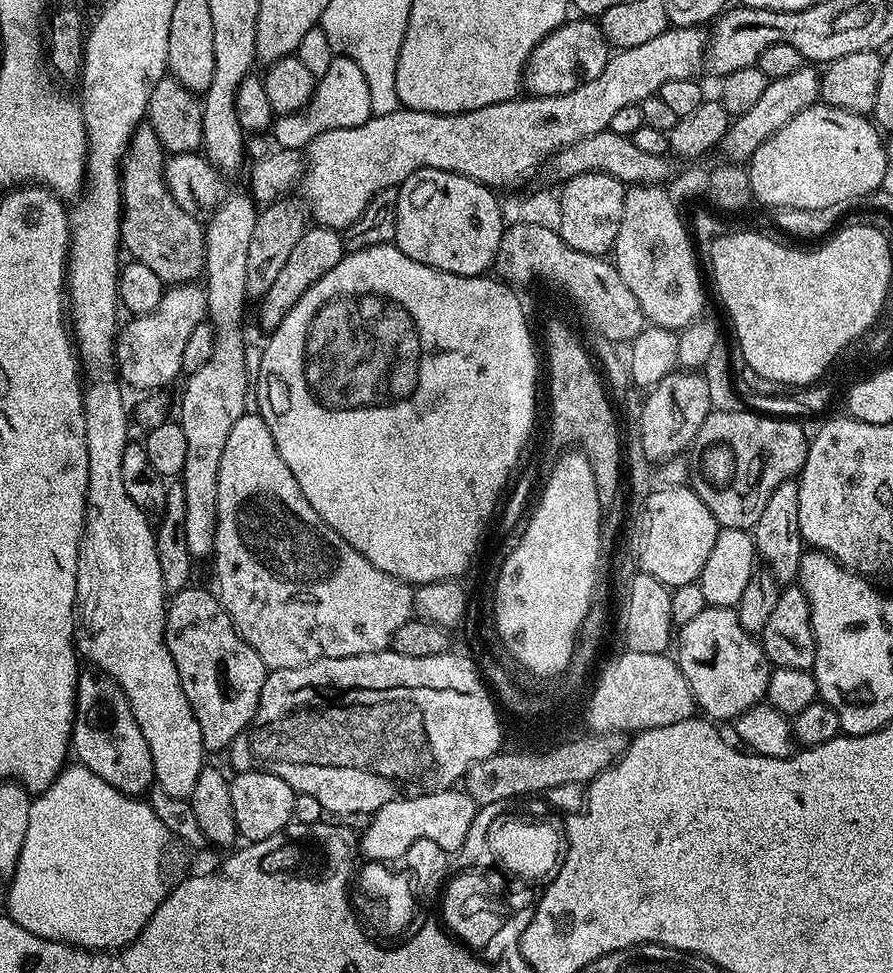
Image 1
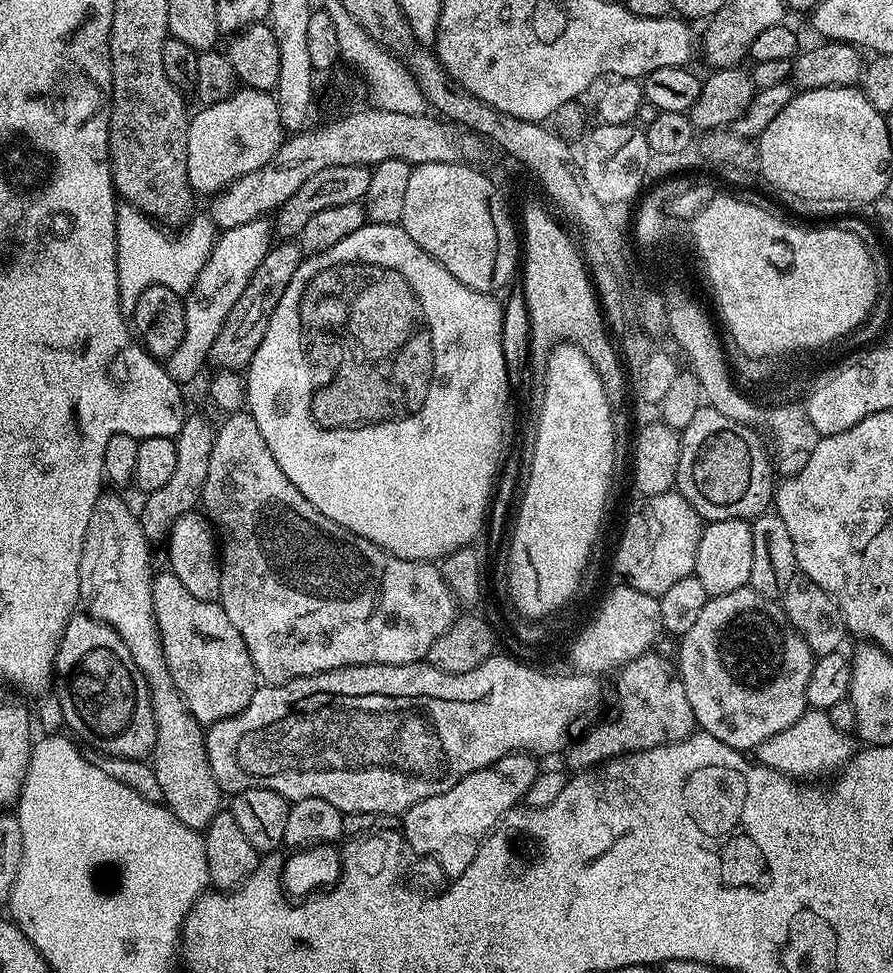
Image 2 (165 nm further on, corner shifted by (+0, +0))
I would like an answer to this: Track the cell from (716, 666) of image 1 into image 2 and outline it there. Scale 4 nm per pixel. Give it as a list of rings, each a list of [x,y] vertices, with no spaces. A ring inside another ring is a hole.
[[[751,586],[739,588],[730,594],[722,594],[721,596],[714,596],[708,599],[706,606],[702,609],[702,615],[694,621],[694,626],[690,626],[690,630],[686,630],[684,636],[679,637],[678,644],[680,644],[680,668],[678,664],[678,675],[680,681],[684,683],[686,698],[690,698],[690,710],[694,710],[694,718],[699,731],[718,738],[718,742],[726,742],[726,746],[737,750],[754,750],[759,744],[766,742],[766,738],[786,730],[786,726],[794,726],[794,722],[798,722],[798,718],[802,718],[802,714],[808,708],[806,686],[810,682],[814,654],[810,650],[810,646],[797,634],[795,628],[788,621],[788,616],[784,613],[783,607],[777,601],[767,600]]]

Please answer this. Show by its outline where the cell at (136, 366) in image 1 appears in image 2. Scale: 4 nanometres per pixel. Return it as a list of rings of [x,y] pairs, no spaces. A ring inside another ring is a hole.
[[[267,219],[246,222],[242,226],[225,228],[216,237],[206,266],[192,283],[192,289],[183,297],[186,314],[186,330],[184,337],[178,342],[178,348],[166,357],[166,367],[170,378],[181,386],[187,386],[204,364],[209,363],[208,355],[214,346],[214,338],[218,338],[218,330],[222,330],[222,322],[234,310],[234,302],[242,298],[242,290],[246,290],[246,282],[250,282],[250,274],[258,270],[262,258],[266,258],[269,248],[274,244],[274,232]]]

